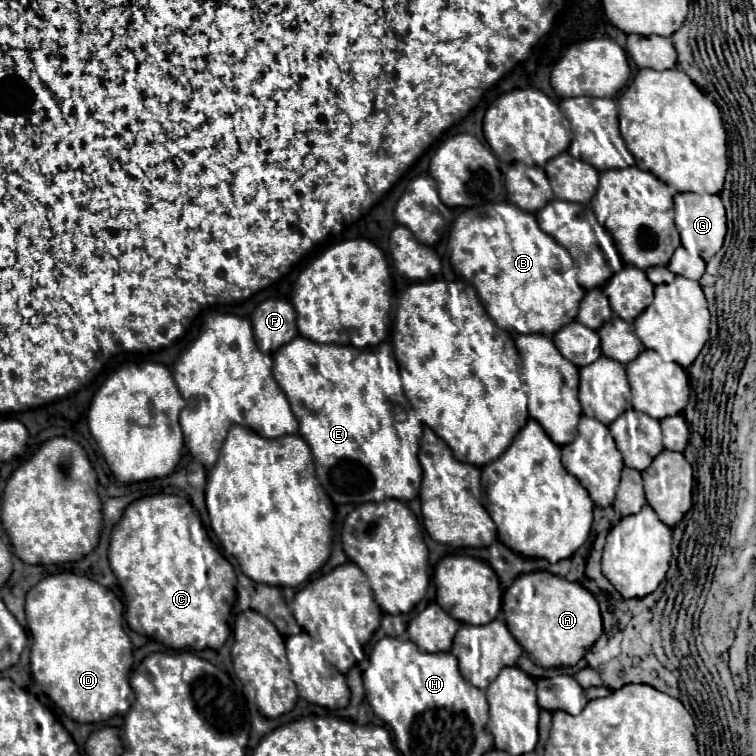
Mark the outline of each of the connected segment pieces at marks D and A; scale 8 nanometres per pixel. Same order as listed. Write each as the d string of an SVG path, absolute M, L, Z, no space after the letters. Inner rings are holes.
M72 572L46 576L26 594L26 620L31 639L32 678L70 720L92 724L128 712L134 702L134 692L128 682L132 668L132 642L124 632L124 606L112 590Z
M534 571L518 576L514 580L514 584L504 592L502 610L504 610L504 618L506 618L510 634L514 634L518 644L528 652L530 660L542 668L574 666L604 631L600 607L596 598L580 584L568 582L566 578L554 576L548 571Z

